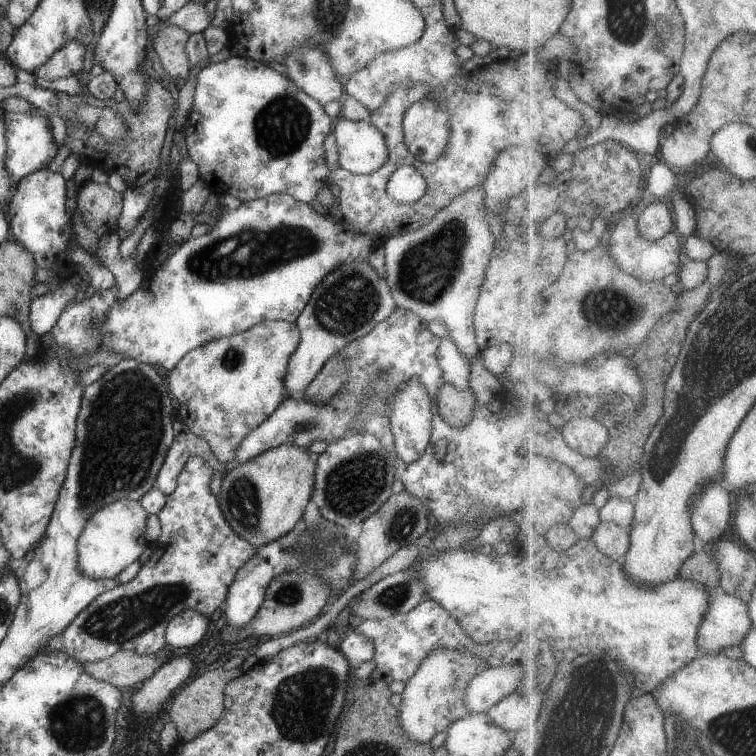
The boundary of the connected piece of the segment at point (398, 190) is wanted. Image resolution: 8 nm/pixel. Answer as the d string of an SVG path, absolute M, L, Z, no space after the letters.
M400 167L390 175L386 192L397 202L414 204L427 190L425 178L414 167Z

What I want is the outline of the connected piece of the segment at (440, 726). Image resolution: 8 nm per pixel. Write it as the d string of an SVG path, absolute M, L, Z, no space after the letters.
M447 648L429 652L418 670L405 682L405 689L401 692L403 701L399 720L403 731L419 743L430 742L454 721L468 716L471 712L465 704L465 698L469 680L488 667L485 660L472 653Z

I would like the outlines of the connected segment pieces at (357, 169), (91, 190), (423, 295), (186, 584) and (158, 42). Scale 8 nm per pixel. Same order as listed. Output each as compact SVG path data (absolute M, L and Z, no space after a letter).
M339 117L332 133L338 147L340 168L357 175L376 172L389 157L384 133L374 123Z
M92 179L77 189L78 214L87 228L99 238L117 230L116 221L120 216L122 194L114 191L108 183L95 183Z
M483 184L468 189L451 200L450 204L440 210L428 224L409 233L384 239L382 242L386 269L384 279L389 284L397 306L418 315L426 324L433 320L442 321L449 330L450 338L470 362L480 352L473 316L495 242L496 238L487 222Z
M201 456L186 461L177 487L157 514L163 533L153 543L157 550L152 558L130 582L97 596L58 636L51 637L42 651L60 651L82 664L104 660L118 651L156 654L167 644L165 630L175 614L190 609L210 618L220 608L238 569L258 548L238 536L224 518L210 488L212 473Z
M162 25L159 29L153 48L168 76L185 82L191 69L185 47L190 34L185 28L176 25Z

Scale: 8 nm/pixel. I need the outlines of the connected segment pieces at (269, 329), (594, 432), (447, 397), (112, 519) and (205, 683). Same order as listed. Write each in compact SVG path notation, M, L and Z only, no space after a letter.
M262 321L244 332L222 337L192 349L174 368L166 372L170 392L184 408L182 414L188 416L178 420L192 434L203 438L221 463L232 466L239 444L290 396L284 386L284 377L291 354L296 350L300 340L300 331L295 322Z
M593 414L576 417L569 422L562 421L561 424L568 444L586 458L602 456L611 441L611 430Z
M445 382L437 392L435 412L437 418L445 420L446 424L459 427L472 420L477 405L471 389L460 390Z
M120 499L94 513L87 520L77 542L77 564L93 579L115 579L127 566L142 556L149 542L144 537L149 514L140 501Z
M238 666L230 670L220 668L220 670L208 671L202 676L194 678L192 682L186 682L180 690L173 694L170 701L167 702L165 710L170 714L171 721L179 732L180 742L193 741L222 718L225 709L224 687L242 673Z

